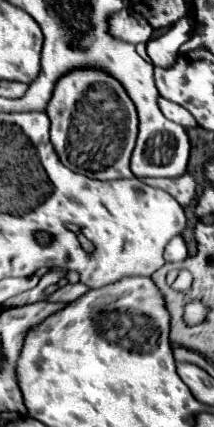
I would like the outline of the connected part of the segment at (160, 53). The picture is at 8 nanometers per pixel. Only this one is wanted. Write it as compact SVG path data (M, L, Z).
M184 17L162 37L150 39L146 45L148 57L156 67L170 67L178 59L178 47L194 32L195 21Z

